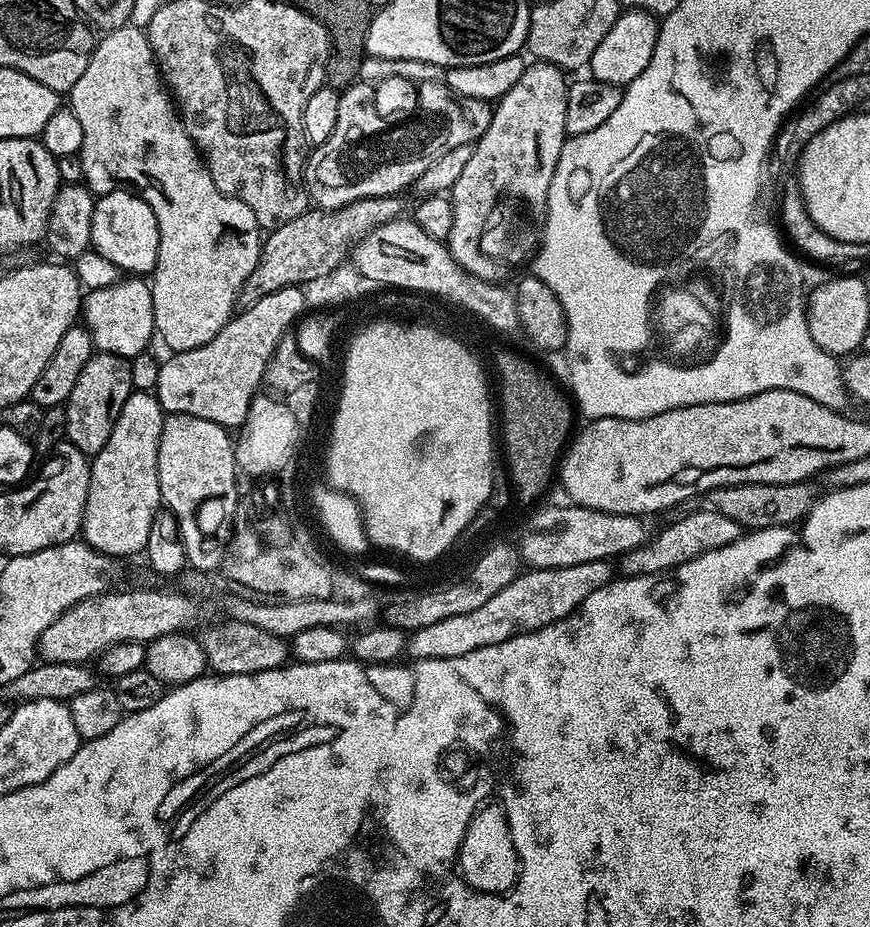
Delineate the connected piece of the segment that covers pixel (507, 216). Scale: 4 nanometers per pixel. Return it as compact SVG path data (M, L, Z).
M532 62L525 67L522 78L518 78L515 86L510 86L510 90L501 100L492 108L492 121L490 126L486 126L486 130L480 135L479 140L475 141L472 153L470 154L470 162L466 162L466 167L462 169L458 182L454 182L450 199L454 206L454 226L450 230L446 241L448 251L457 260L461 266L470 274L474 274L483 280L495 281L496 268L500 272L504 272L507 268L516 268L520 263L527 261L535 256L536 249L540 247L540 238L544 234L544 223L546 222L546 214L548 213L548 191L550 190L550 182L554 178L554 166L558 166L558 154L562 154L562 146L566 139L566 98L568 97L569 81L564 80L565 73L559 68L555 68L552 64L543 62Z

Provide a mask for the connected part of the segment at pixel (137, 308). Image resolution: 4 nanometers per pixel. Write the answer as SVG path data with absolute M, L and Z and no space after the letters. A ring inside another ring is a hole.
M121 278L110 286L102 286L102 290L94 290L93 292L88 292L82 300L82 324L83 327L87 328L93 345L95 345L95 347L101 352L113 352L115 356L131 358L140 352L149 351L151 344L148 343L150 343L151 340L154 340L154 333L156 330L156 323L154 322L154 302L152 301L152 290L149 281L144 278Z

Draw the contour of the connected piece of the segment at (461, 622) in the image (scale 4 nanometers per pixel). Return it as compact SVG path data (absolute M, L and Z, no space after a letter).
M606 560L582 562L578 566L565 568L521 571L514 582L506 586L506 590L494 594L494 598L478 606L478 610L470 610L470 614L458 614L458 618L433 622L431 626L422 626L422 630L411 633L406 640L407 655L413 661L449 660L470 654L470 650L482 650L482 646L494 646L527 632L537 632L539 628L569 616L582 602L586 602L586 598L590 598L590 594L594 594L594 590L606 586L613 579L613 565Z

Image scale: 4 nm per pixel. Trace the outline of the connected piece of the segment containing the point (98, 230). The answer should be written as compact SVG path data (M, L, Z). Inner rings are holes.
M132 190L105 192L96 200L92 219L91 247L102 258L110 258L124 274L150 274L158 258L158 218L154 210Z

